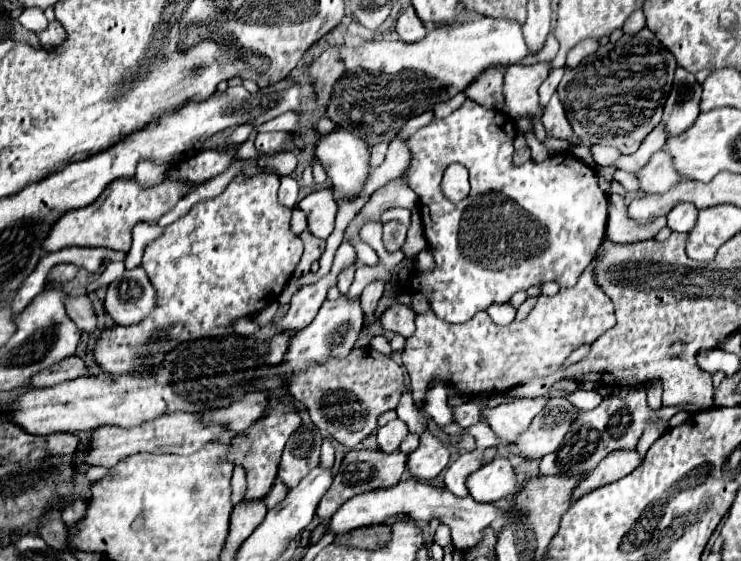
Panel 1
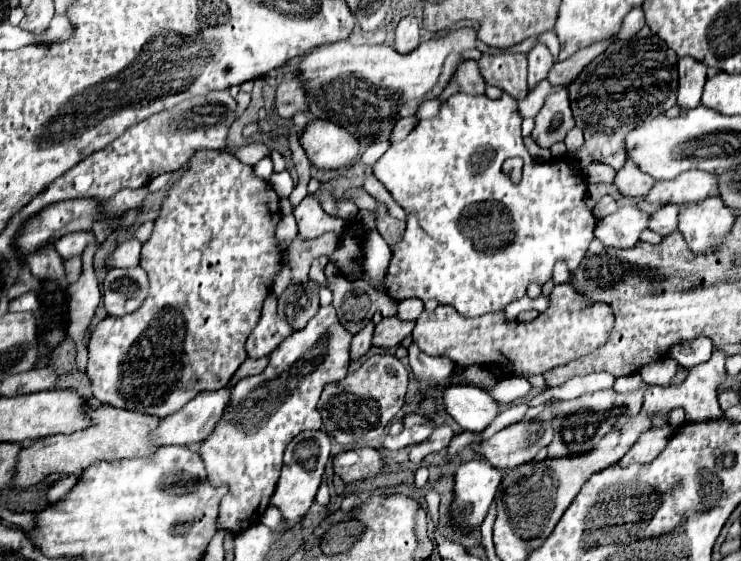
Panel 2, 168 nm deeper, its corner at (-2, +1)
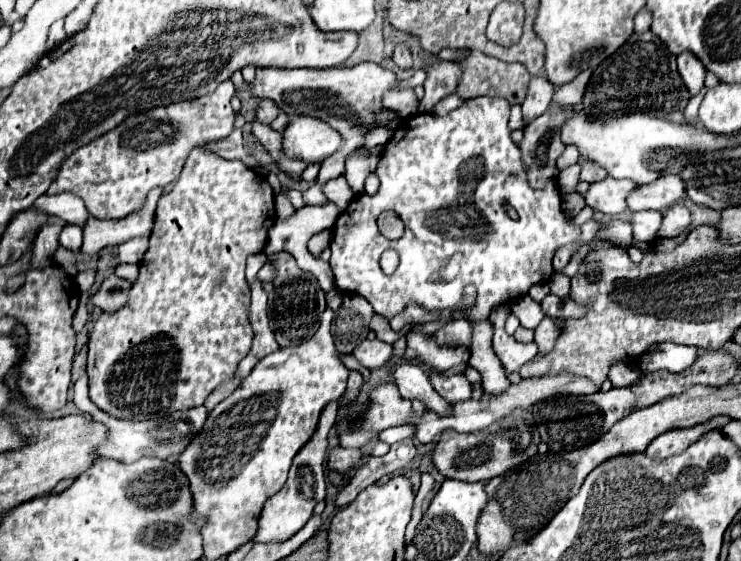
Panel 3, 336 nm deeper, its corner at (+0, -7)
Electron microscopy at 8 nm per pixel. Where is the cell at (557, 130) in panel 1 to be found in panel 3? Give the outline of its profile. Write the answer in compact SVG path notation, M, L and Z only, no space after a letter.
M555 102L535 122L525 126L523 140L519 144L527 178L533 188L543 188L547 180L557 178L555 160L565 150L559 128L571 116L571 108L559 108Z

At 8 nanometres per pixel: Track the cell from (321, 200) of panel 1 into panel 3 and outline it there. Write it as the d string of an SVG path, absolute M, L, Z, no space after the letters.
M327 202L327 204L323 204L323 206L305 206L305 208L297 210L293 216L289 216L289 218L285 218L285 220L279 220L279 218L277 218L277 220L275 220L275 226L271 226L271 234L269 234L269 238L267 238L267 246L263 248L263 252L265 252L267 256L269 256L269 254L275 254L275 252L281 252L281 250L293 254L293 258L297 260L299 268L315 274L317 280L319 280L319 284L321 284L321 288L323 288L325 292L329 292L329 290L333 290L331 268L329 268L327 262L321 262L321 260L317 260L317 258L313 258L313 256L309 254L309 250L307 250L307 240L309 240L313 234L325 230L327 226L333 226L335 220L337 220L337 216L339 216L339 208L337 208L333 202Z

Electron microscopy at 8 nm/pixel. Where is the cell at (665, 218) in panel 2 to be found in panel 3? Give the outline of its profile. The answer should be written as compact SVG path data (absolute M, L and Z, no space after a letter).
M643 210L643 212L631 212L627 218L633 226L633 238L651 242L661 226L661 212L655 210Z

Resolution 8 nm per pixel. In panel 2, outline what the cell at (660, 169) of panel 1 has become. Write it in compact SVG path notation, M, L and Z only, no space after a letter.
M627 162L615 176L613 182L623 196L633 196L633 198L643 198L651 186L655 184L655 178L651 174L645 174L643 170L637 170L633 162Z

